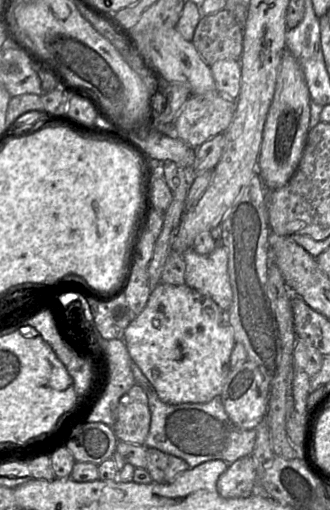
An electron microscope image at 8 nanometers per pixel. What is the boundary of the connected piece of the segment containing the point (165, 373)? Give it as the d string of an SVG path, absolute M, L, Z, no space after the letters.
M162 282L152 290L144 310L126 328L124 342L133 362L153 385L159 398L172 405L207 403L220 396L230 371L230 356L236 343L228 324L228 312L187 284Z

